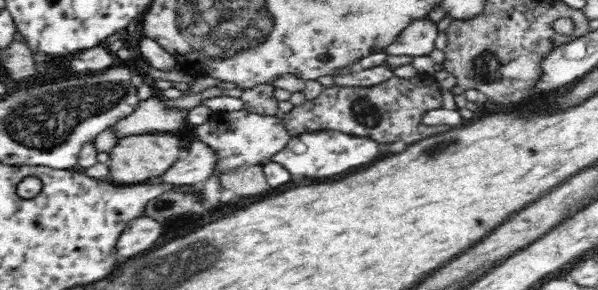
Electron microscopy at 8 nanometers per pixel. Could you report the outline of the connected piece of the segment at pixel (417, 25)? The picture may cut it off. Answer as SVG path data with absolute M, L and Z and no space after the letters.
M428 16L415 19L397 37L397 41L384 51L388 55L411 55L411 57L421 57L430 55L435 49L435 40L440 31L437 23Z

